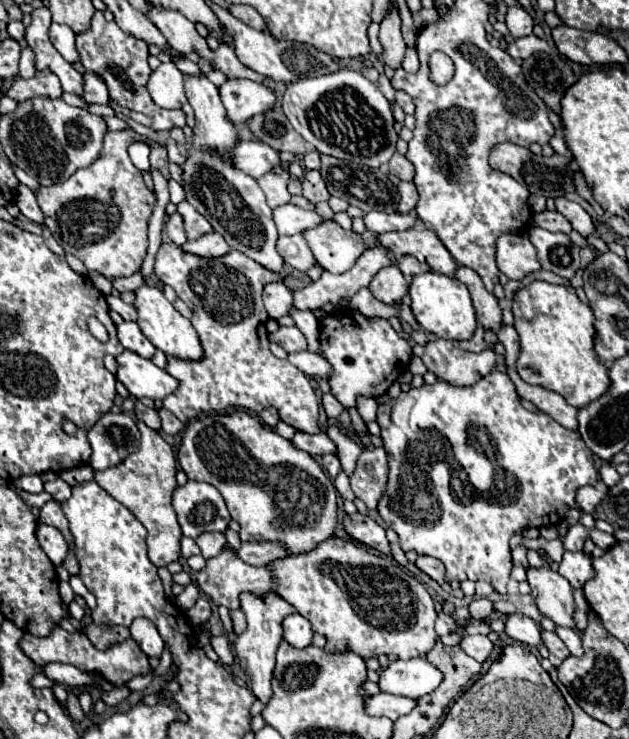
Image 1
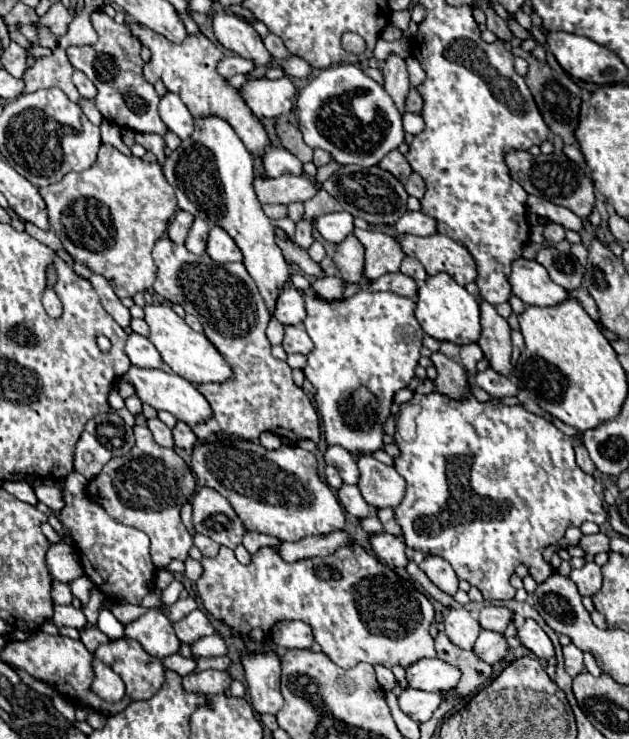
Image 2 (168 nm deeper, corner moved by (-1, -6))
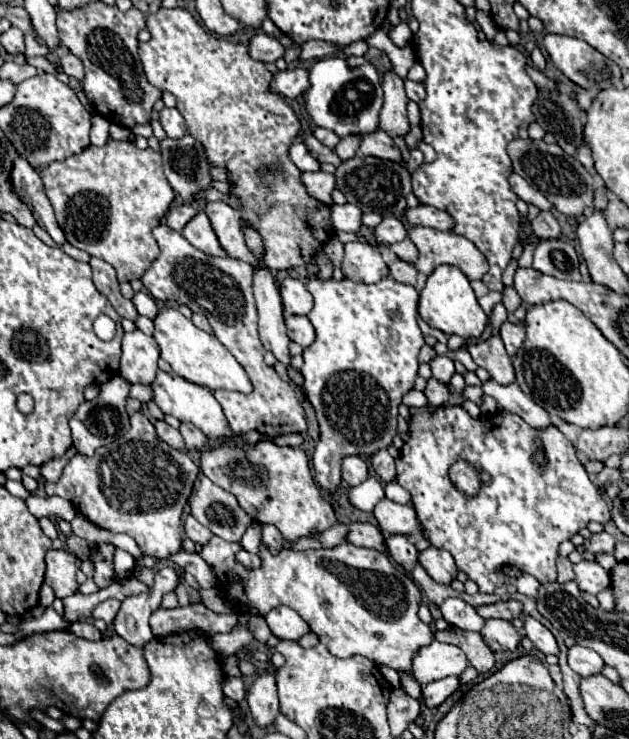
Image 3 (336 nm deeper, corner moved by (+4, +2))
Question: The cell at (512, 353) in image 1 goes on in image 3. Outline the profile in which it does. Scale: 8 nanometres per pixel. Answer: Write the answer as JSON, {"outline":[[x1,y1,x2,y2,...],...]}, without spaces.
{"outline":[[505,321,501,325,501,339,505,343,505,349,507,349,509,357,515,357,517,351,521,349,523,341,525,341,525,329,521,325,513,325,513,323]]}

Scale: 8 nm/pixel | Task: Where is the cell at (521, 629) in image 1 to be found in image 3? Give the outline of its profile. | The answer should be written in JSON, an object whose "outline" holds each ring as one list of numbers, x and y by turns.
{"outline":[[527,617,527,621,525,621,525,635,541,653,545,653,545,655,549,655,549,653,551,655,559,655,559,647,557,647,557,641,555,641,553,633,545,625,541,625,537,619]]}

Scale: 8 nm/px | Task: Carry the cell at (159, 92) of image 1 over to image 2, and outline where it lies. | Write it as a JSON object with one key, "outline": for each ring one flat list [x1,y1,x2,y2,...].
{"outline":[[166,91,160,97,160,119,166,123,166,127,170,131,174,131,180,139,188,139,190,133,194,131,194,119,190,115,190,111,186,109,186,105,182,103,182,99,176,93]]}

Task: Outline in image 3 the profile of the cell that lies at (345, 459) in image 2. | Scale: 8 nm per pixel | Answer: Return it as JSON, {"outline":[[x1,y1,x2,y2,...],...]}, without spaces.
{"outline":[[345,457,343,459,343,481,349,485,361,485,369,477,369,465,361,457]]}

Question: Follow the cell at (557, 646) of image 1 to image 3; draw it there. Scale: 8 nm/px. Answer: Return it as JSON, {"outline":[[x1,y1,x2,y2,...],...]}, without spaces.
{"outline":[[573,645,569,649,569,665,573,671,577,671,583,677,591,677,603,671,605,663,599,657,599,653,595,653,593,649,581,647,581,645]]}

